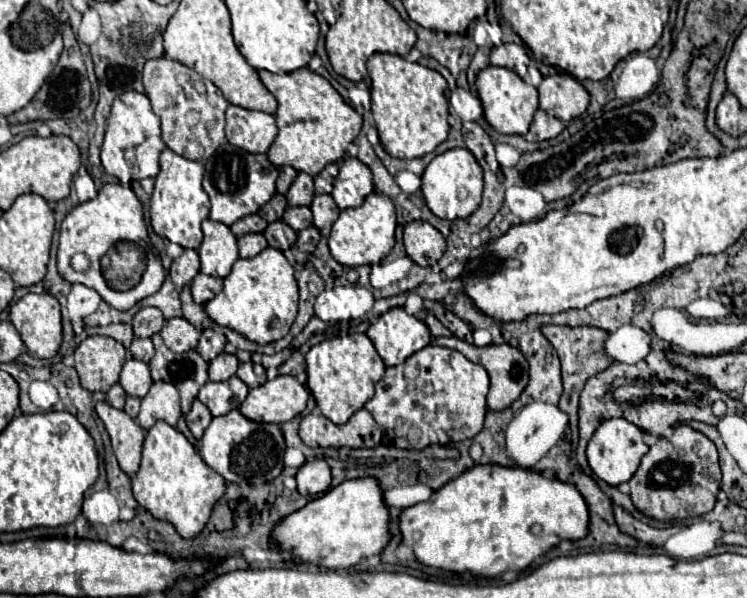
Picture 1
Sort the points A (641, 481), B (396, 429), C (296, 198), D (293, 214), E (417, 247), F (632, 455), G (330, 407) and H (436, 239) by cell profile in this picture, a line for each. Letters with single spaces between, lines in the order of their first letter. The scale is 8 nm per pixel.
A
B
C
D
E H
F
G

